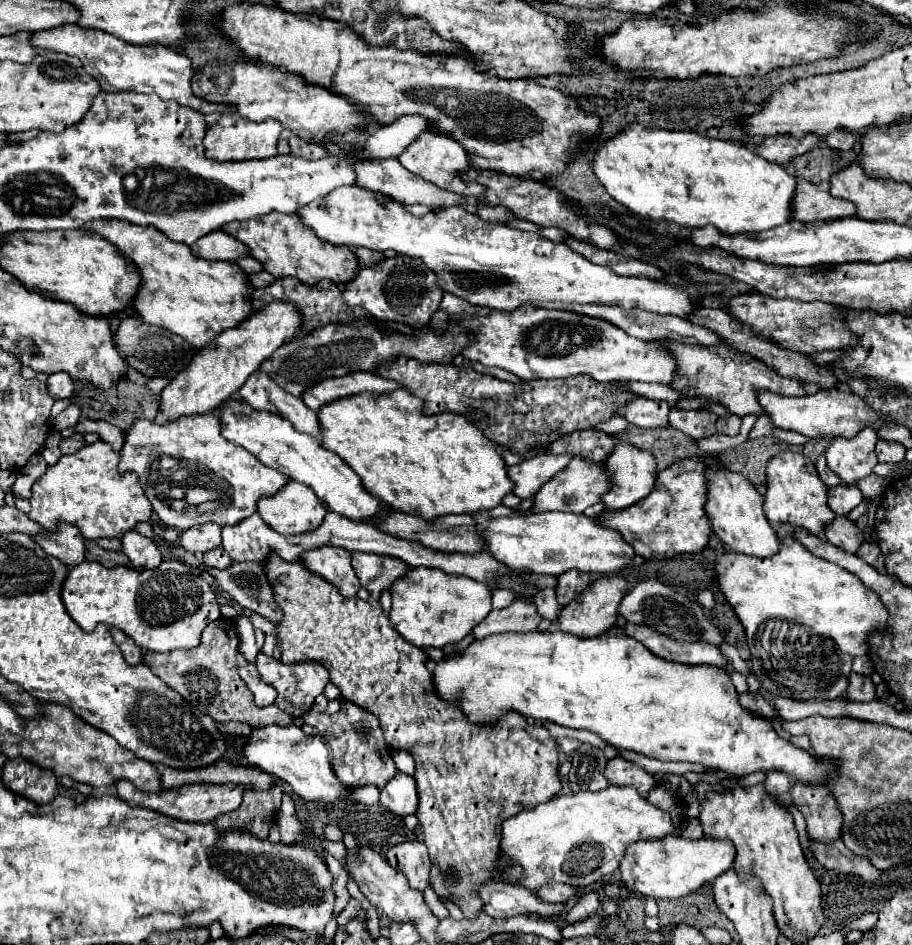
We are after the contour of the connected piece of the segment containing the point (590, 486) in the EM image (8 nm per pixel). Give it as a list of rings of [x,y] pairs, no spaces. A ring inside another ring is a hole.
[[[575,456],[559,474],[555,474],[537,494],[533,512],[559,510],[559,512],[575,512],[581,514],[587,506],[593,506],[601,500],[601,494],[611,488],[611,474],[607,474],[605,464],[591,462],[583,456]]]

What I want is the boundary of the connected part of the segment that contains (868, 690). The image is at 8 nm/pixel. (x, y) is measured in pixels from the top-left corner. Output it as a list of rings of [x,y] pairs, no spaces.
[[[851,674],[849,688],[847,688],[847,698],[851,702],[873,702],[873,700],[877,700],[877,696],[875,696],[875,684],[867,676]]]

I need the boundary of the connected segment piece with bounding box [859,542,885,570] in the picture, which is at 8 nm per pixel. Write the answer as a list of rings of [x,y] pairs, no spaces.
[[[863,542],[863,546],[859,548],[859,556],[867,556],[867,562],[871,566],[875,566],[877,570],[883,570],[883,566],[885,566],[885,558],[883,558],[879,546],[875,546],[875,544]]]

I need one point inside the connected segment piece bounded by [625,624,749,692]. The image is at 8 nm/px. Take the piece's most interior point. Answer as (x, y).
(685, 652)

